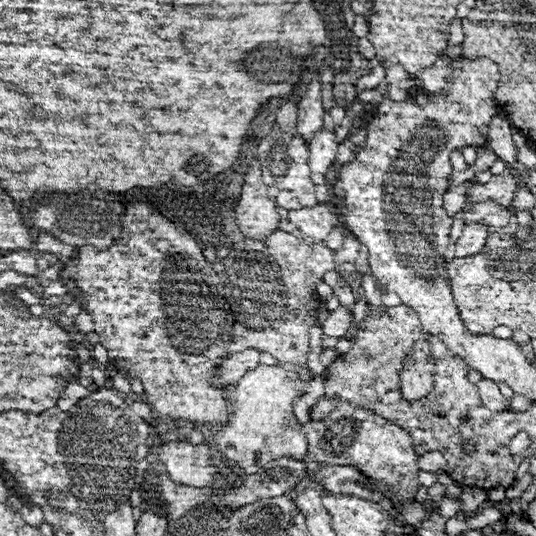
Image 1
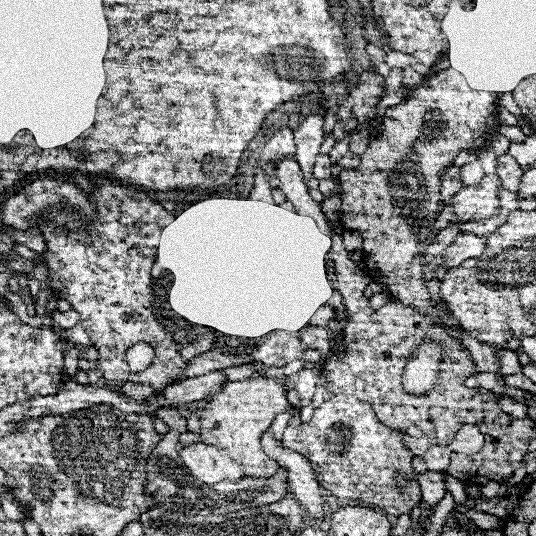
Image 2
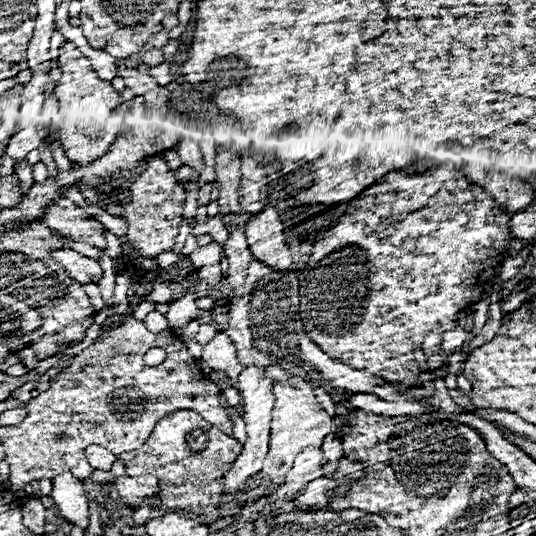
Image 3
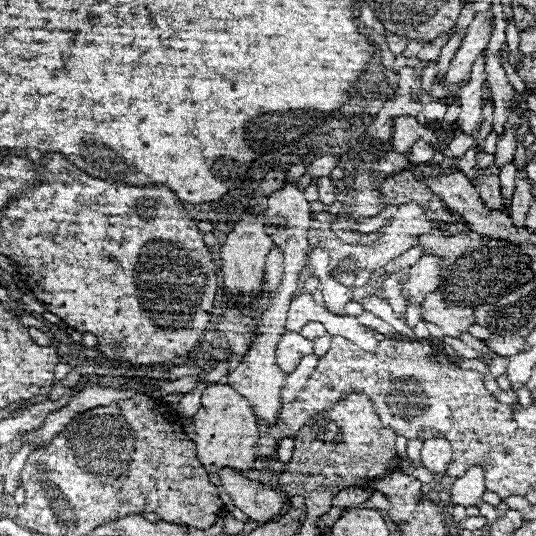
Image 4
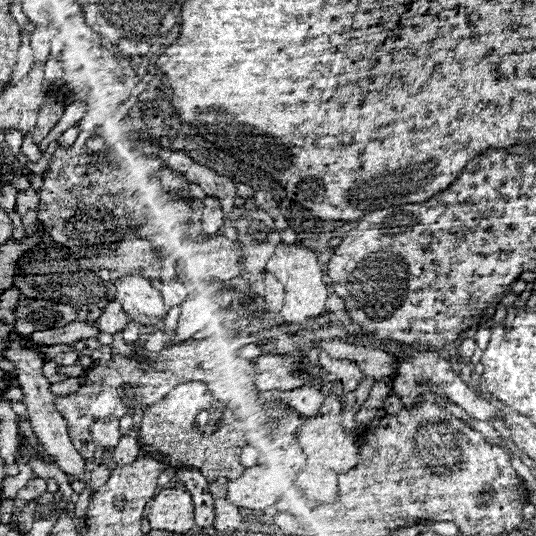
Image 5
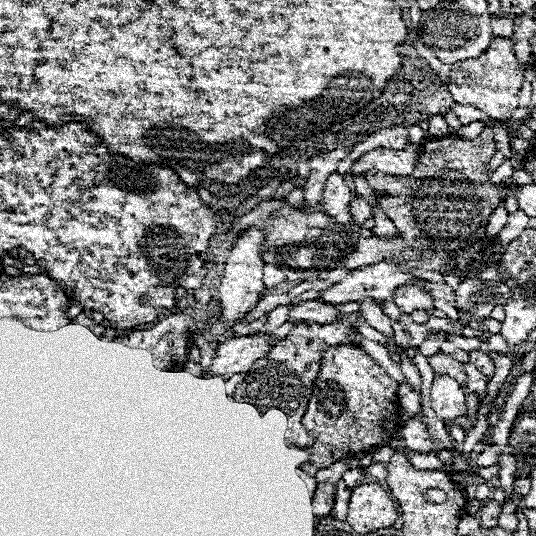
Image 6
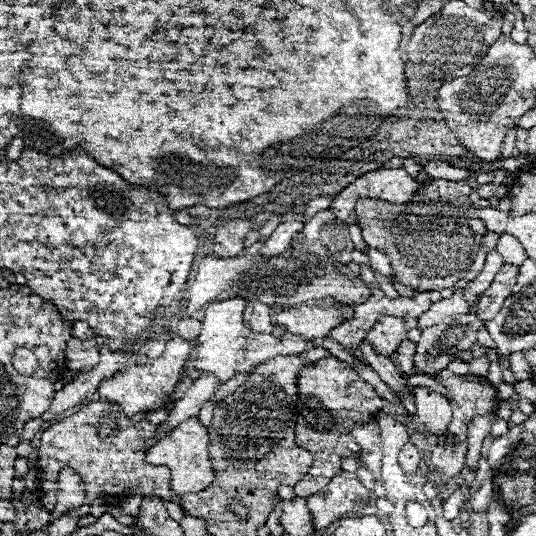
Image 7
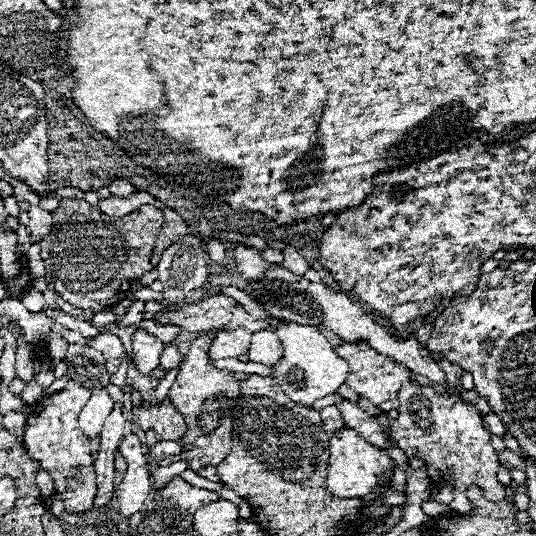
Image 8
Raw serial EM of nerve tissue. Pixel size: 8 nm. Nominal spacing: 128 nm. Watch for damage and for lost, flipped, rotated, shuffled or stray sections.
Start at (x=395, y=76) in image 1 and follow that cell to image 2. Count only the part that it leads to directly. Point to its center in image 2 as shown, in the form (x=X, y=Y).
(x=411, y=78)

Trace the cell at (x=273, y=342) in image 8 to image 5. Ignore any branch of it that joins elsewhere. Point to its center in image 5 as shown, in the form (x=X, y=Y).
(x=274, y=295)

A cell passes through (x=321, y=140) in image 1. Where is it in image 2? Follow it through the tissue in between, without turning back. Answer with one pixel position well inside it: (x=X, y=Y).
(x=322, y=167)

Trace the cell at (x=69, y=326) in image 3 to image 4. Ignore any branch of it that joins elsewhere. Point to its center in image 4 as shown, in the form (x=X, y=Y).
(x=453, y=318)

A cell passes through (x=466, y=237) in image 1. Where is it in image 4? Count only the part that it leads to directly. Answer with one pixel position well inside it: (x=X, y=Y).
(x=425, y=277)

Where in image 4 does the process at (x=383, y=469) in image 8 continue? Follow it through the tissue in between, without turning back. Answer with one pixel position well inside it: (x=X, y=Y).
(x=226, y=430)

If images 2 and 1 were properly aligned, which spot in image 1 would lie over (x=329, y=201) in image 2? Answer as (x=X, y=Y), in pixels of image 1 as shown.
(x=331, y=202)

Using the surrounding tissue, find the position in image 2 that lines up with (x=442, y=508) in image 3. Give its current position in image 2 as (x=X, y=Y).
(x=86, y=500)

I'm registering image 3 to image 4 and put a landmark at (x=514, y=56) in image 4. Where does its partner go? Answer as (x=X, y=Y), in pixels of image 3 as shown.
(x=30, y=61)

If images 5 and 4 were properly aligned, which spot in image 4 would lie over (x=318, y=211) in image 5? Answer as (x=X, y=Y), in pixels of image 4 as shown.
(x=219, y=195)

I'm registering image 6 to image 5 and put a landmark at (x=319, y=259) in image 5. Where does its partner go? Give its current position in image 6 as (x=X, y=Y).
(x=230, y=225)

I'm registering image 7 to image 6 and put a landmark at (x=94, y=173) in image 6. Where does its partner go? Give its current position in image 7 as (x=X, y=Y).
(x=84, y=198)

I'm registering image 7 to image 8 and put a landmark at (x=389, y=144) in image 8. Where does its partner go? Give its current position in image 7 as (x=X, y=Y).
(x=106, y=150)

